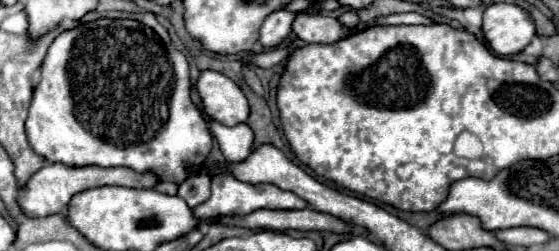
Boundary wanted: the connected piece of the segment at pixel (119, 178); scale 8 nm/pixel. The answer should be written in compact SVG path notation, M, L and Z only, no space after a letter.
M47 164L39 172L35 172L25 188L21 188L21 194L17 198L19 208L29 218L41 218L49 214L59 214L71 200L73 194L101 188L101 186L127 186L127 188L153 188L159 180L153 174L139 174L129 168L99 168L99 166L85 166L85 168L69 168L65 164Z

